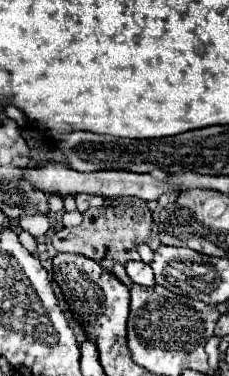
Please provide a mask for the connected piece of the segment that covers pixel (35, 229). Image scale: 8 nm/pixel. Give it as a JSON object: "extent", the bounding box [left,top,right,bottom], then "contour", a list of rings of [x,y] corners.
{"extent":[19,214,51,238],"contour":[[[37,214],[37,216],[25,216],[23,220],[19,220],[19,226],[21,226],[25,232],[29,232],[31,236],[35,236],[35,238],[45,236],[47,230],[51,228],[49,218],[43,216],[43,214]]]}

